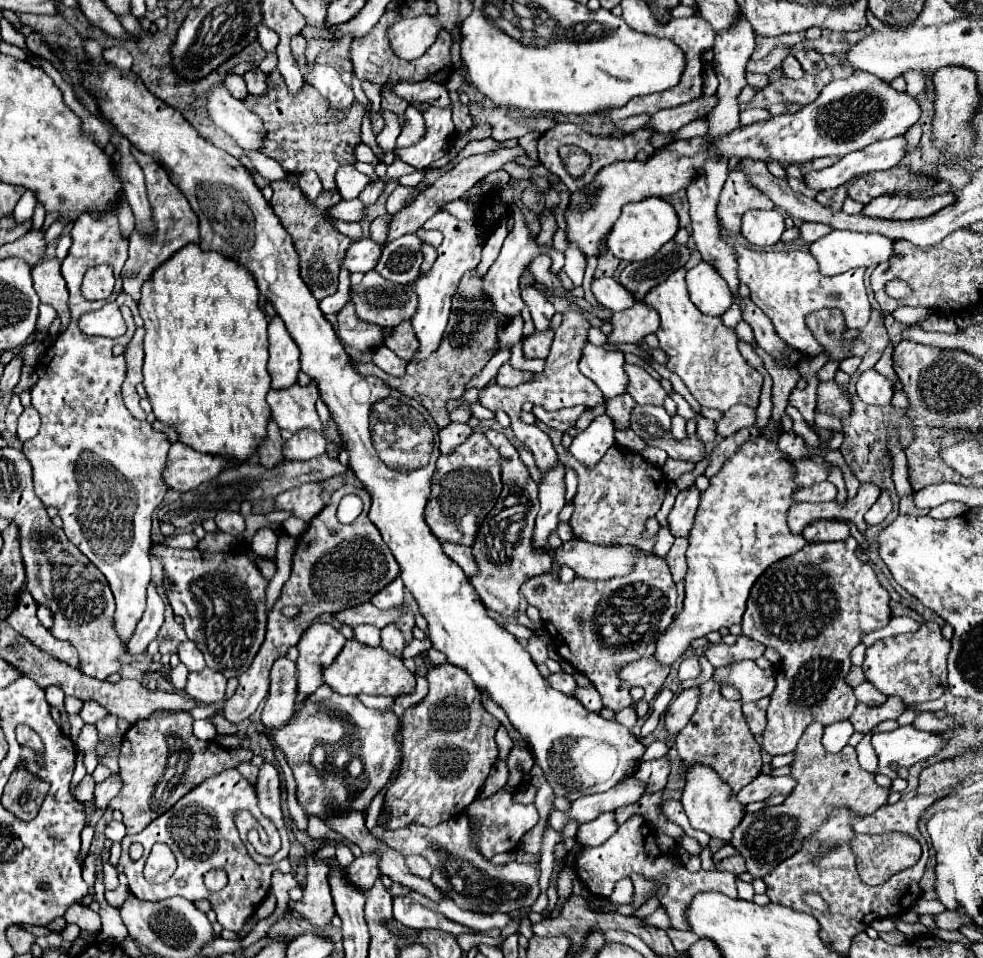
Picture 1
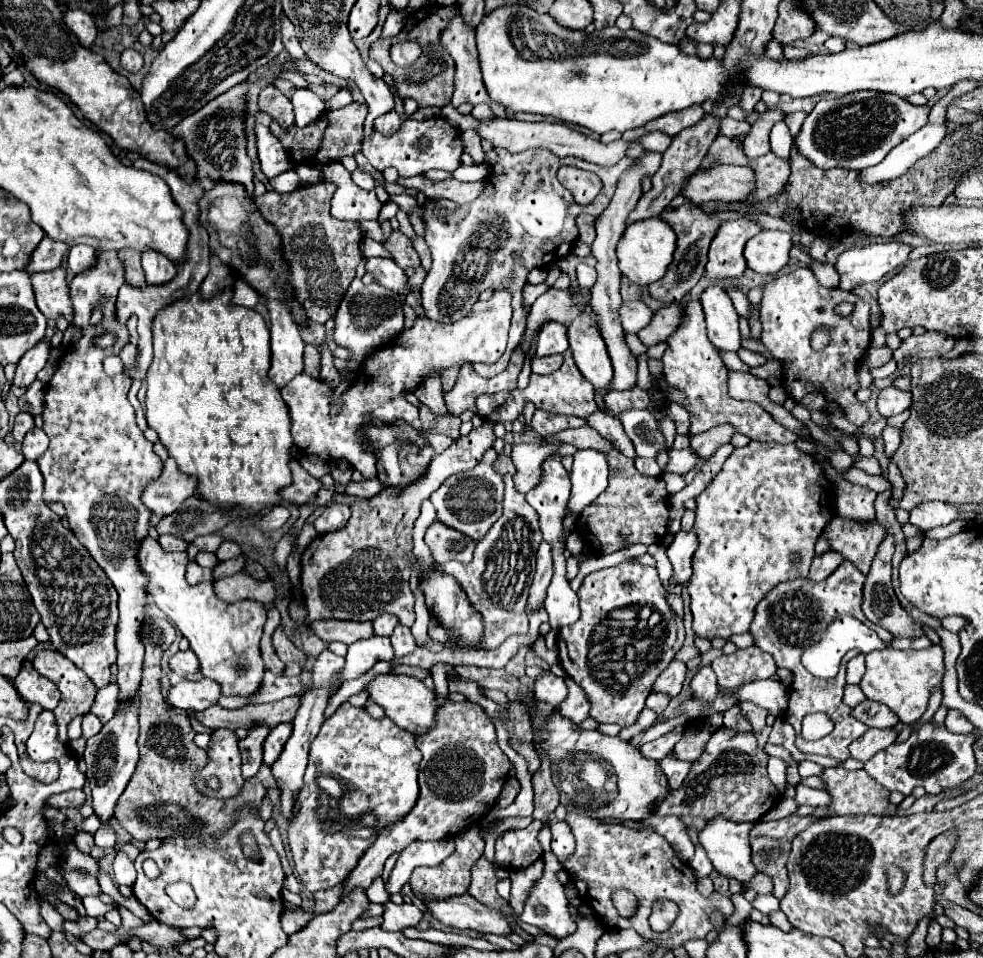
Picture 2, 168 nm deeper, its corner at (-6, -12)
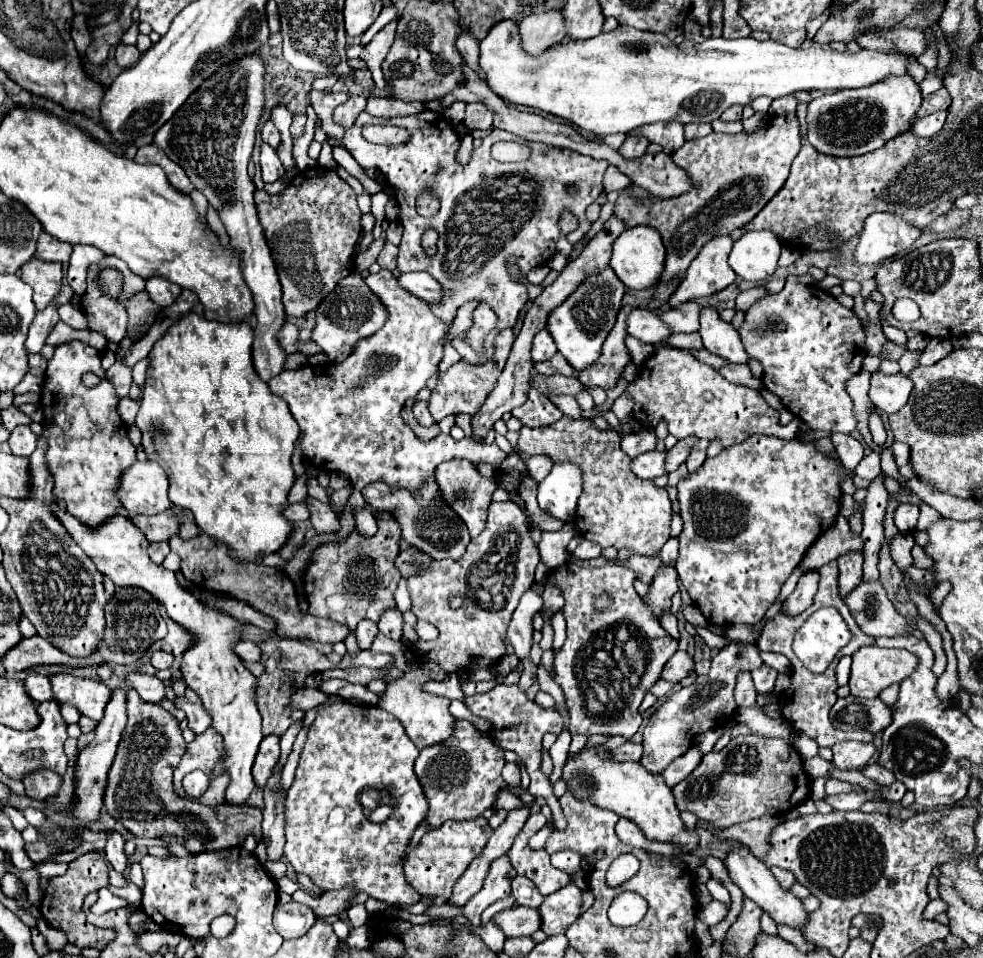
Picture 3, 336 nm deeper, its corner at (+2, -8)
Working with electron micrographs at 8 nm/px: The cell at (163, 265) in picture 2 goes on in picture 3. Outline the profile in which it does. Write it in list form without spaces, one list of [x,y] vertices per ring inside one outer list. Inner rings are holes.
[[[152,276],[152,278],[146,280],[146,292],[148,292],[150,298],[152,298],[158,306],[162,306],[162,308],[170,306],[170,304],[178,298],[180,290],[182,290],[182,288],[180,288],[178,284],[170,282],[170,280],[162,278],[162,276]]]

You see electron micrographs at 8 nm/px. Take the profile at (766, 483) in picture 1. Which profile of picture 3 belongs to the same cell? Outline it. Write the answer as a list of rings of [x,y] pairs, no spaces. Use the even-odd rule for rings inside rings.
[[[752,436],[708,458],[700,470],[680,480],[678,500],[684,530],[678,536],[680,554],[676,570],[694,606],[712,626],[756,624],[764,618],[810,544],[832,526],[832,518],[840,510],[840,482],[844,476],[848,476],[844,466],[818,452],[814,442]]]

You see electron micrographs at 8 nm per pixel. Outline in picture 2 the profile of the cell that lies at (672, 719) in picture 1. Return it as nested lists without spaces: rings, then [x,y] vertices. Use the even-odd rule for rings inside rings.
[[[678,726],[678,728],[674,728],[672,732],[660,736],[658,740],[648,742],[648,744],[642,744],[642,746],[640,746],[640,752],[642,752],[644,758],[650,758],[650,760],[660,762],[662,758],[668,756],[668,752],[670,752],[670,750],[674,748],[674,744],[682,738],[682,734],[684,734],[684,726]]]

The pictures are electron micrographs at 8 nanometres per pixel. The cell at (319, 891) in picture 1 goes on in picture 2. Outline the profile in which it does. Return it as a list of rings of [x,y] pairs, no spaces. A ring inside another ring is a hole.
[[[344,702],[334,716],[322,724],[320,734],[310,746],[304,788],[298,796],[298,814],[288,826],[292,860],[306,890],[328,890],[344,882],[344,878],[356,868],[364,850],[372,846],[372,838],[376,838],[382,826],[396,822],[396,818],[404,818],[404,814],[412,810],[420,794],[420,760],[422,754],[416,748],[412,734],[398,728],[390,718],[376,720],[364,708],[356,708],[348,702]],[[318,776],[340,776],[336,780],[344,782],[340,808],[334,816],[318,816]]]

